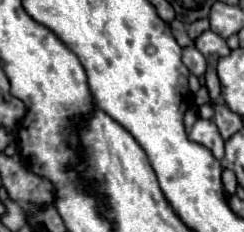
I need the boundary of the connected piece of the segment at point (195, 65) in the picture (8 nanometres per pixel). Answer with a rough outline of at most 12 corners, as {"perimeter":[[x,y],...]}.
{"perimeter":[[195,44],[183,48],[191,74],[205,74],[205,58]]}

